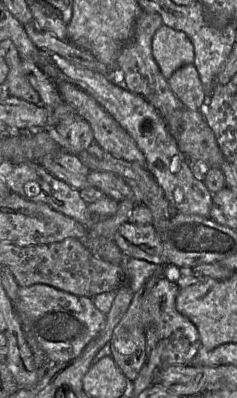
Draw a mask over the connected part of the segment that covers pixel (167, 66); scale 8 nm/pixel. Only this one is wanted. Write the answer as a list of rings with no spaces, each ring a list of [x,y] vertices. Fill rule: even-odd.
[[[162,25],[152,38],[152,55],[166,80],[183,66],[194,63],[194,47],[188,36]]]

